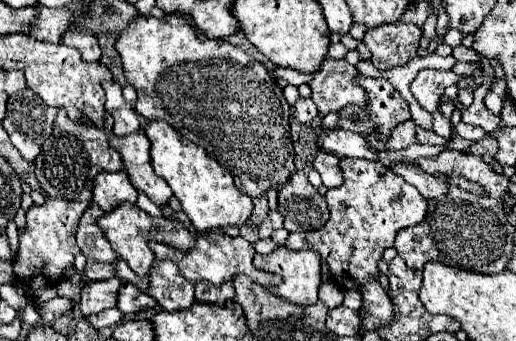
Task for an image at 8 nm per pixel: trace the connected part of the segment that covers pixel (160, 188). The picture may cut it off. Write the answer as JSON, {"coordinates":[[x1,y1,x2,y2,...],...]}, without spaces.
{"coordinates":[[140,129,134,135,110,137,110,147,122,155,124,171,130,175,130,181,138,191,144,191,156,205,168,203,172,197,172,189,162,177,158,177,150,165,150,141]]}

